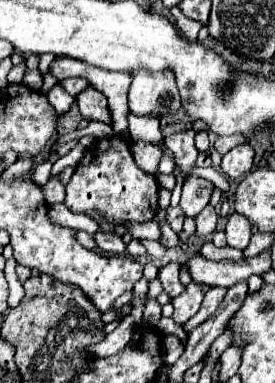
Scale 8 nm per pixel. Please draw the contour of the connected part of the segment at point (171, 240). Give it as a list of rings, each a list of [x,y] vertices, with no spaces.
[[[164,223],[160,229],[162,229],[160,243],[164,243],[166,247],[180,247],[180,237],[172,231],[172,227],[168,223]]]

